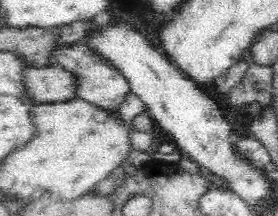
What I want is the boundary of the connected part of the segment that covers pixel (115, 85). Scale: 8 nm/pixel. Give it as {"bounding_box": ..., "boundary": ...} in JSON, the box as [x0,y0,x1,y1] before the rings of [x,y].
{"bounding_box":[53,42,131,111],"boundary":[[[75,42],[63,45],[54,51],[53,65],[61,65],[67,71],[74,73],[78,79],[76,97],[84,99],[109,111],[118,110],[129,91],[131,91],[127,78],[112,66],[102,55],[99,55],[88,42]]]}

